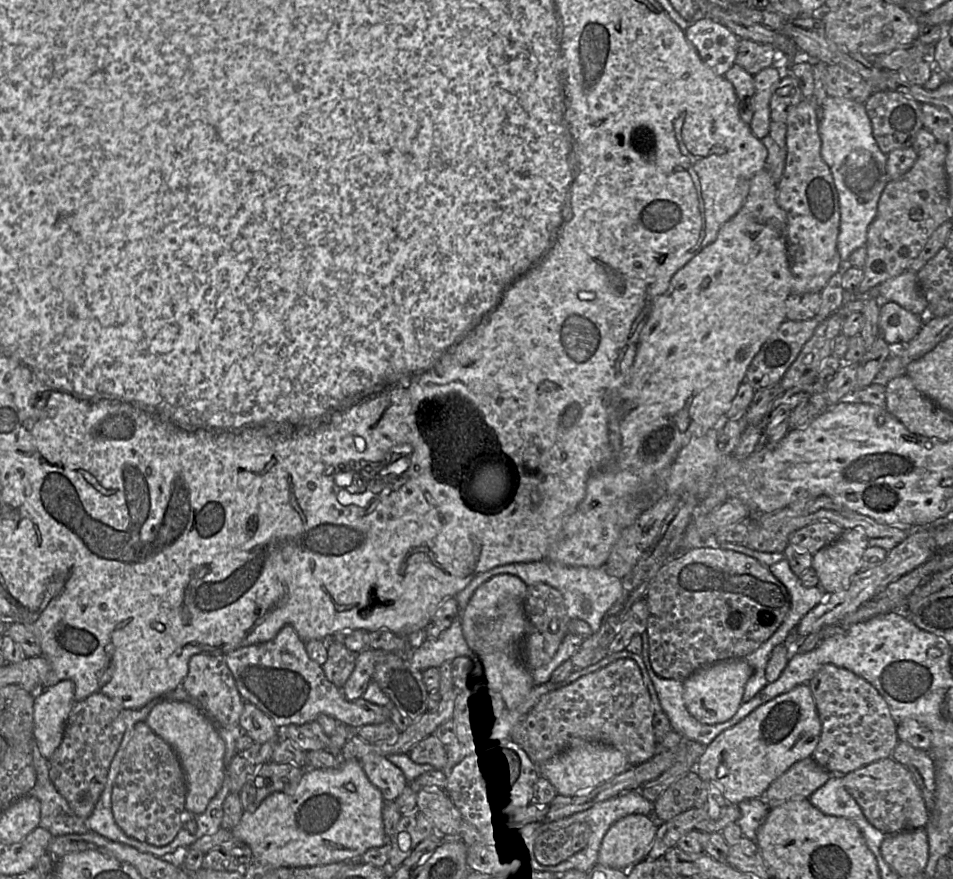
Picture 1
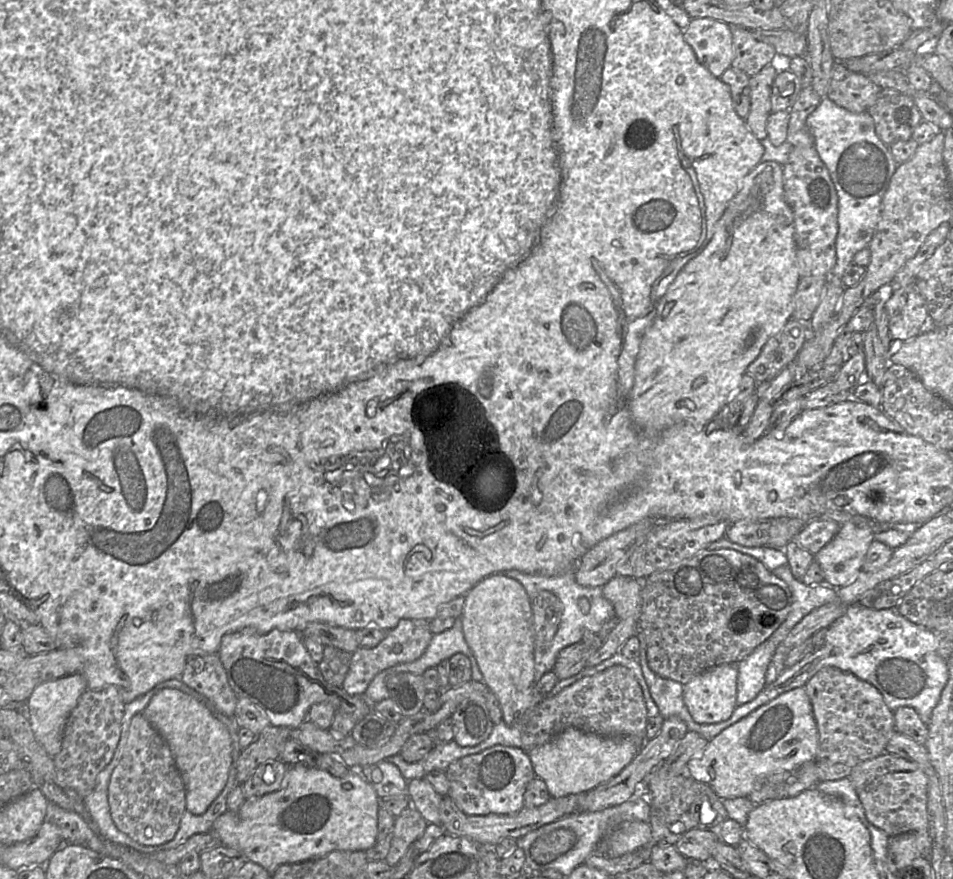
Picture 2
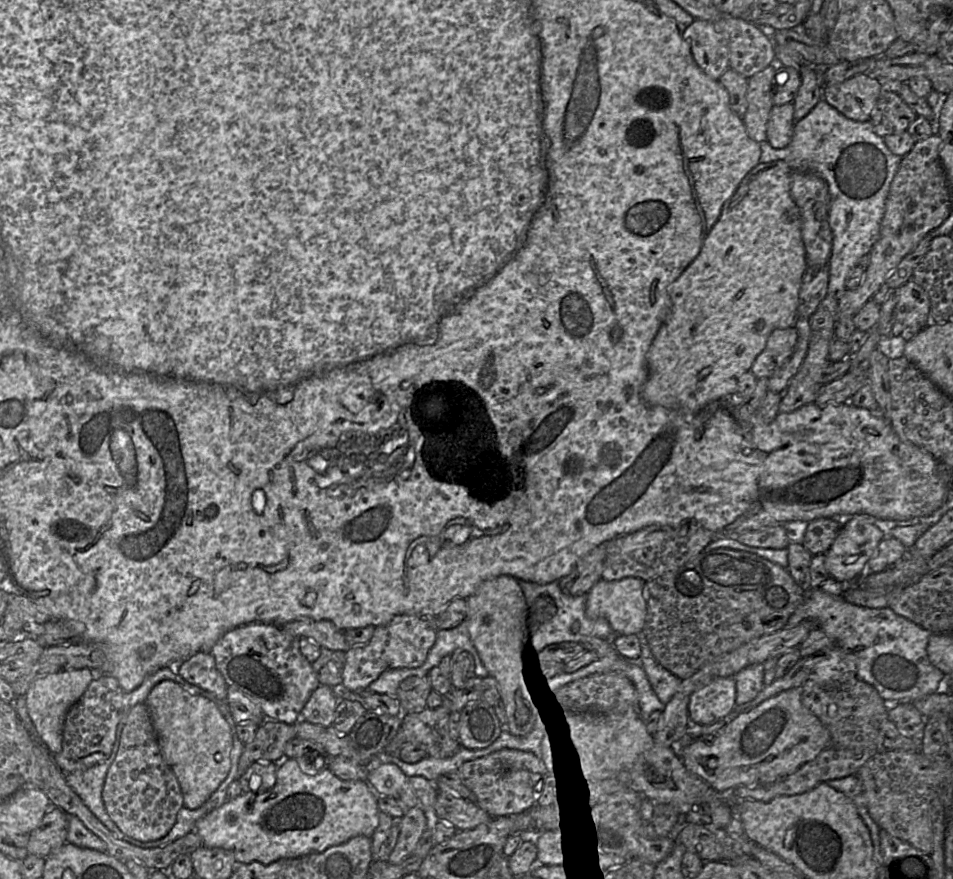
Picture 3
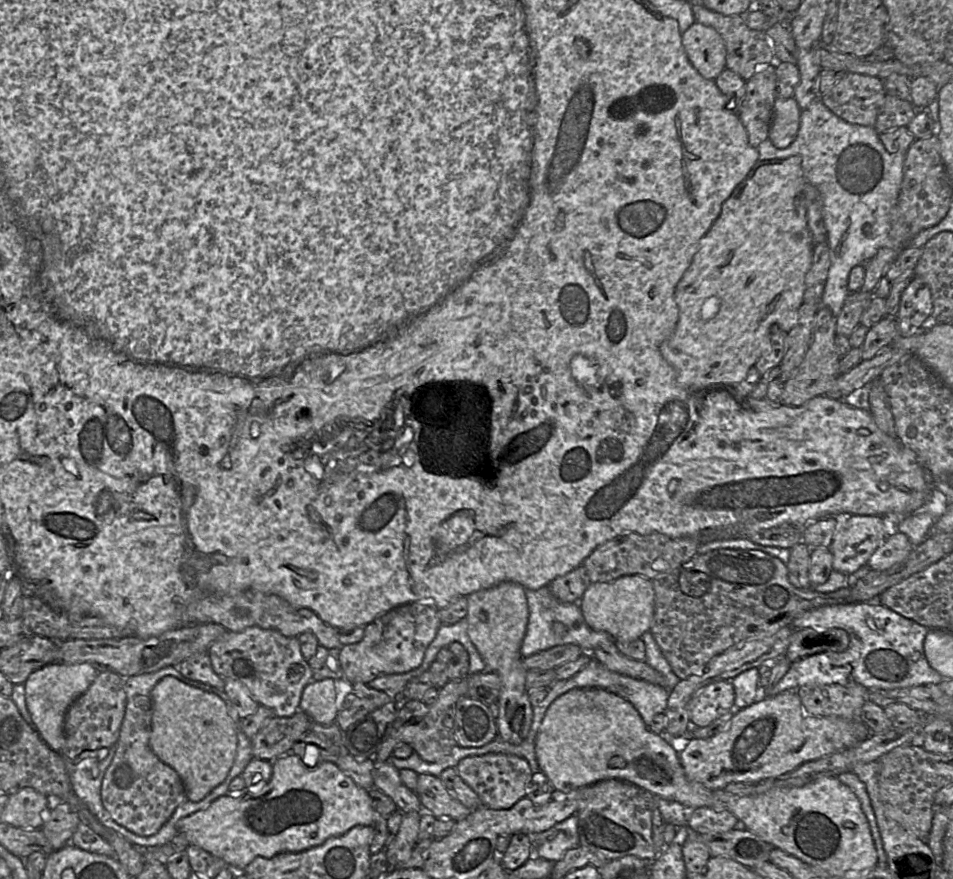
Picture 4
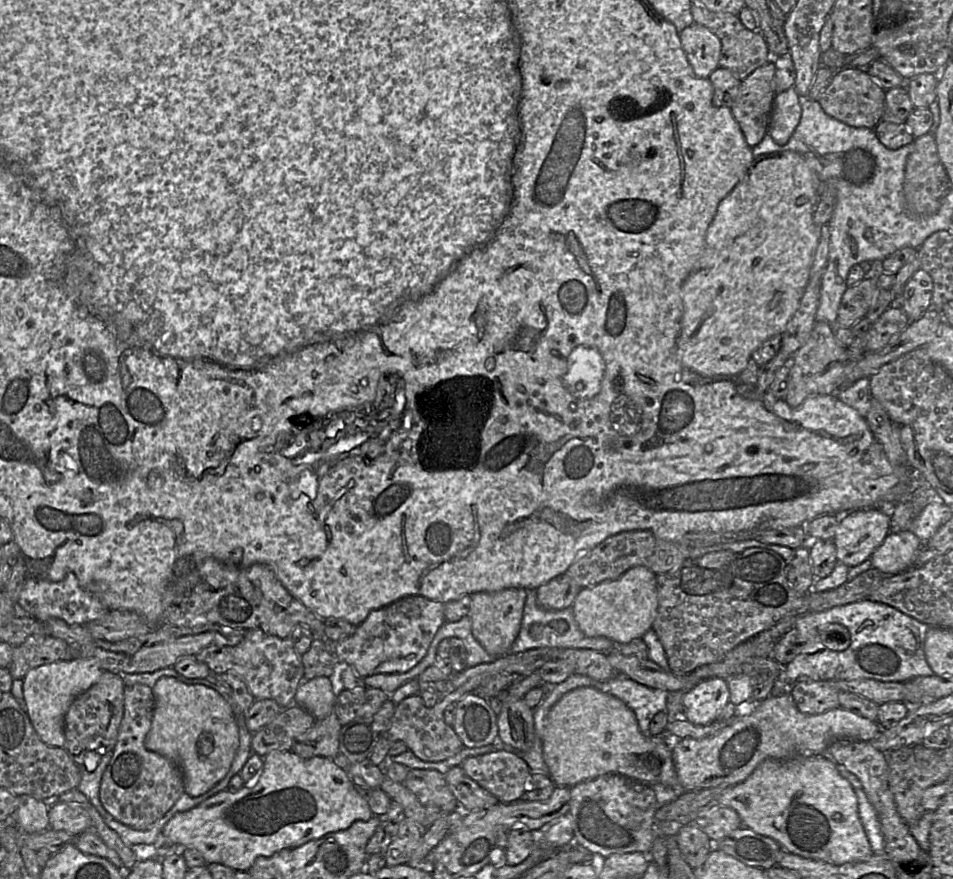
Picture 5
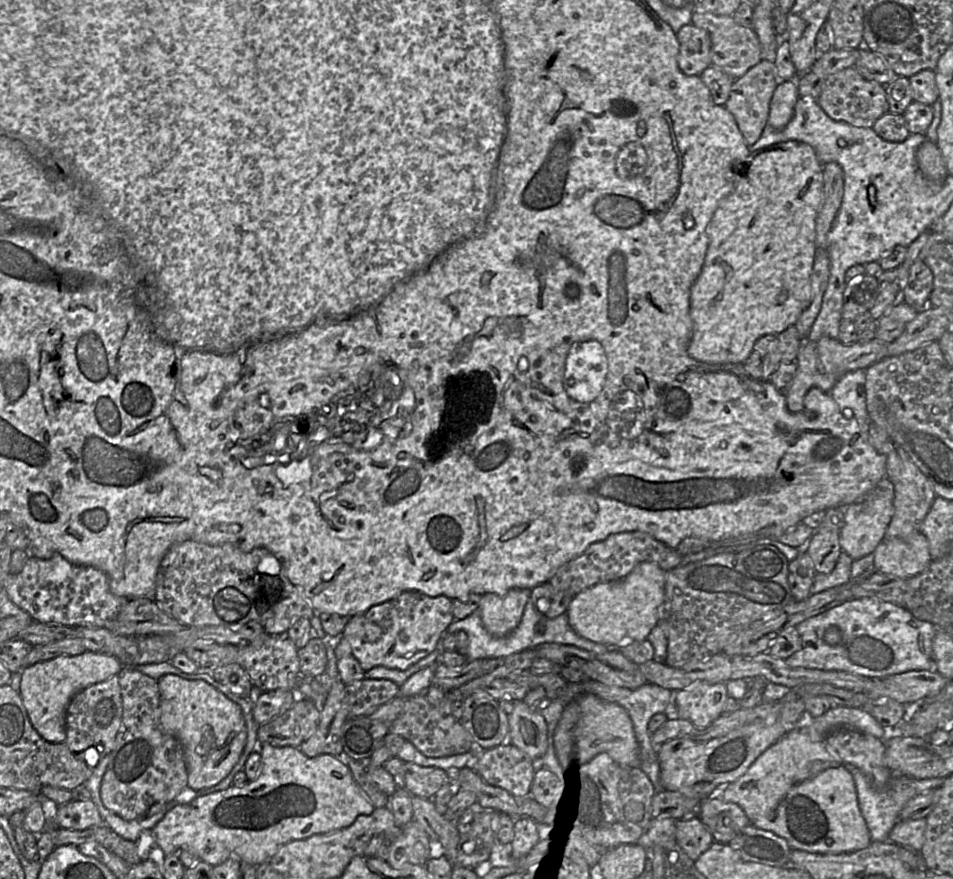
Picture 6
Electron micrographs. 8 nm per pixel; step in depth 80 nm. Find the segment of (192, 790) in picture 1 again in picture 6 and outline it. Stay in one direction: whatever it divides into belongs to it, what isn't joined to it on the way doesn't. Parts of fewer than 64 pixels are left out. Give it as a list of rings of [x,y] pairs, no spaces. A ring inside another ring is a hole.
[[[168,674],[158,680],[160,692],[160,725],[168,735],[179,740],[184,749],[188,784],[194,790],[202,790],[220,783],[236,765],[247,740],[247,728],[241,707],[204,680],[187,680]]]

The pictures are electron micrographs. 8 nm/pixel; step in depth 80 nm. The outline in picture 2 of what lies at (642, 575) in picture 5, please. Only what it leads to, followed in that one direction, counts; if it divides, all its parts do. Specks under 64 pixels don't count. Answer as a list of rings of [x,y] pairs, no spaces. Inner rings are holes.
[[[615,576],[603,587],[603,595],[615,610],[617,618],[638,621],[642,611],[642,582],[630,576]]]

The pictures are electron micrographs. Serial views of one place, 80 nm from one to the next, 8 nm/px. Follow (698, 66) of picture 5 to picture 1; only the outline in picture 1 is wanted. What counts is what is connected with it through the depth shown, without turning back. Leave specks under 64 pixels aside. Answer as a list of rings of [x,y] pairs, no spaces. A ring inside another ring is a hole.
[[[698,16],[684,31],[703,63],[718,76],[735,64],[739,38],[726,26],[706,16]]]

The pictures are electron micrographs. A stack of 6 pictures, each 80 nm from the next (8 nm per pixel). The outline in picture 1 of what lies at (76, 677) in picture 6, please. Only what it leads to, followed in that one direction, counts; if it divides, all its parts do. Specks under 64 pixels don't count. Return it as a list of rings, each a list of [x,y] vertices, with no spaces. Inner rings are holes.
[[[71,680],[41,689],[34,698],[33,736],[43,757],[49,759],[60,745],[69,714],[75,704]]]

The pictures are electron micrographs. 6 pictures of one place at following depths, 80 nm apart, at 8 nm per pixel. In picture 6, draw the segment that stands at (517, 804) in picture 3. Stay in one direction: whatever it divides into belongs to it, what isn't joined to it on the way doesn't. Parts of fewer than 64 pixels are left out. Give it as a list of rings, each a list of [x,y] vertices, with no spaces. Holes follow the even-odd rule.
[[[503,743],[485,750],[478,759],[473,759],[472,769],[489,785],[502,788],[514,796],[526,796],[530,793],[537,764],[531,758],[510,743]]]

